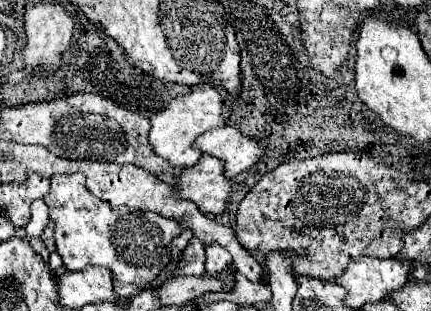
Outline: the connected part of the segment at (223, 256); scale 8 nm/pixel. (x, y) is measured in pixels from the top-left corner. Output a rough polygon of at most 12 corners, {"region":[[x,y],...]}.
{"region":[[217,242],[207,244],[205,268],[217,274],[231,266],[231,254]]}

